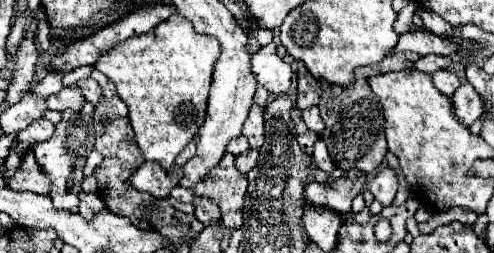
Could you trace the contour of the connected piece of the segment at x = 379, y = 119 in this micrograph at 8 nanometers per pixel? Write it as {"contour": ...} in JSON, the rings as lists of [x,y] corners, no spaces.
{"contour":[[[378,63],[358,69],[356,83],[350,89],[326,85],[326,81],[320,81],[322,97],[318,107],[320,117],[326,125],[326,129],[320,133],[320,139],[326,143],[334,165],[342,171],[356,169],[360,173],[374,173],[388,153],[384,137],[384,109],[368,85],[368,77],[372,75],[378,75]]]}

